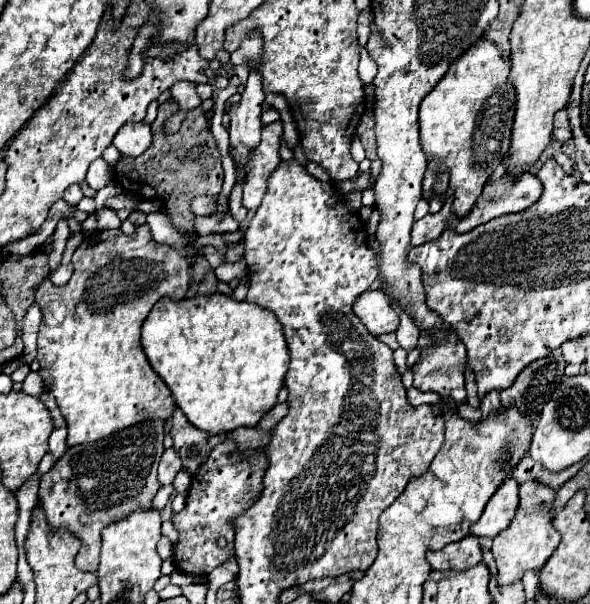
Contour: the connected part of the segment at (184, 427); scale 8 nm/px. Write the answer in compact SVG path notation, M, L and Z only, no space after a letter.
M181 409L173 413L173 449L179 453L183 467L193 475L195 469L207 459L207 437L209 433L193 427Z

